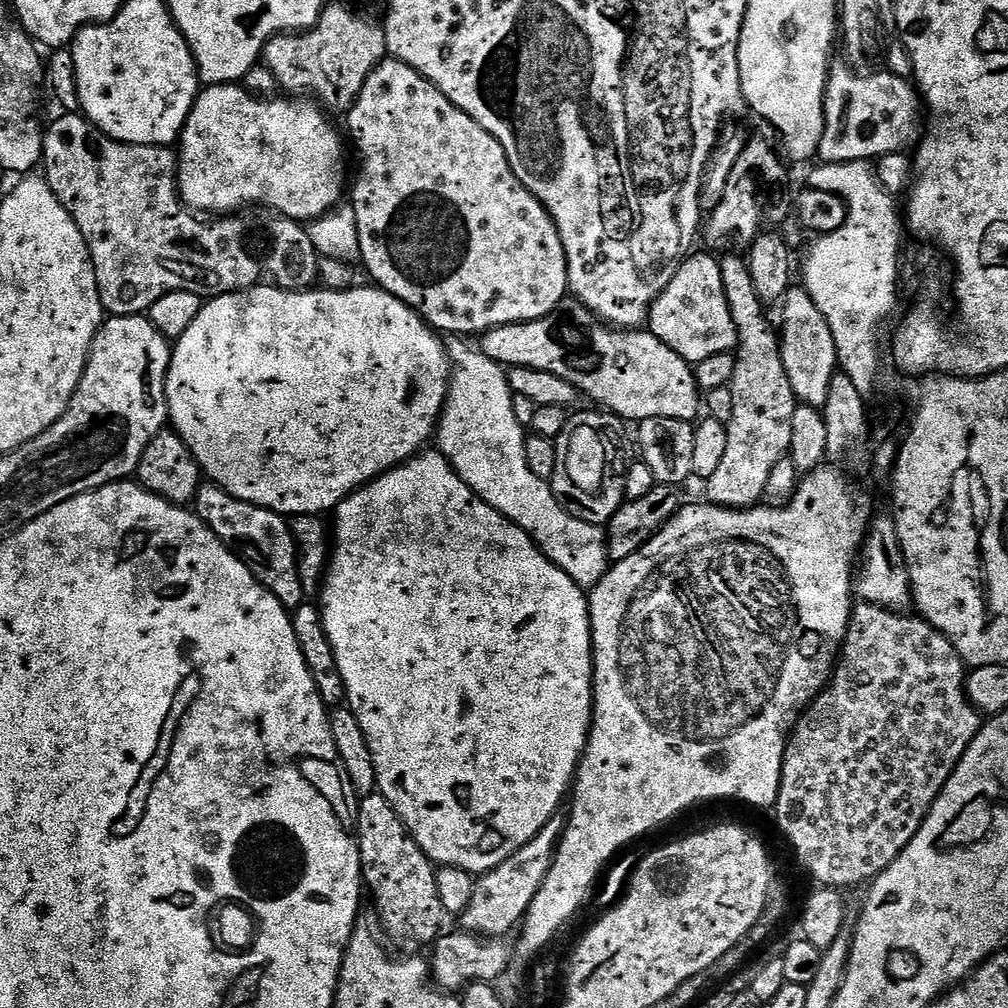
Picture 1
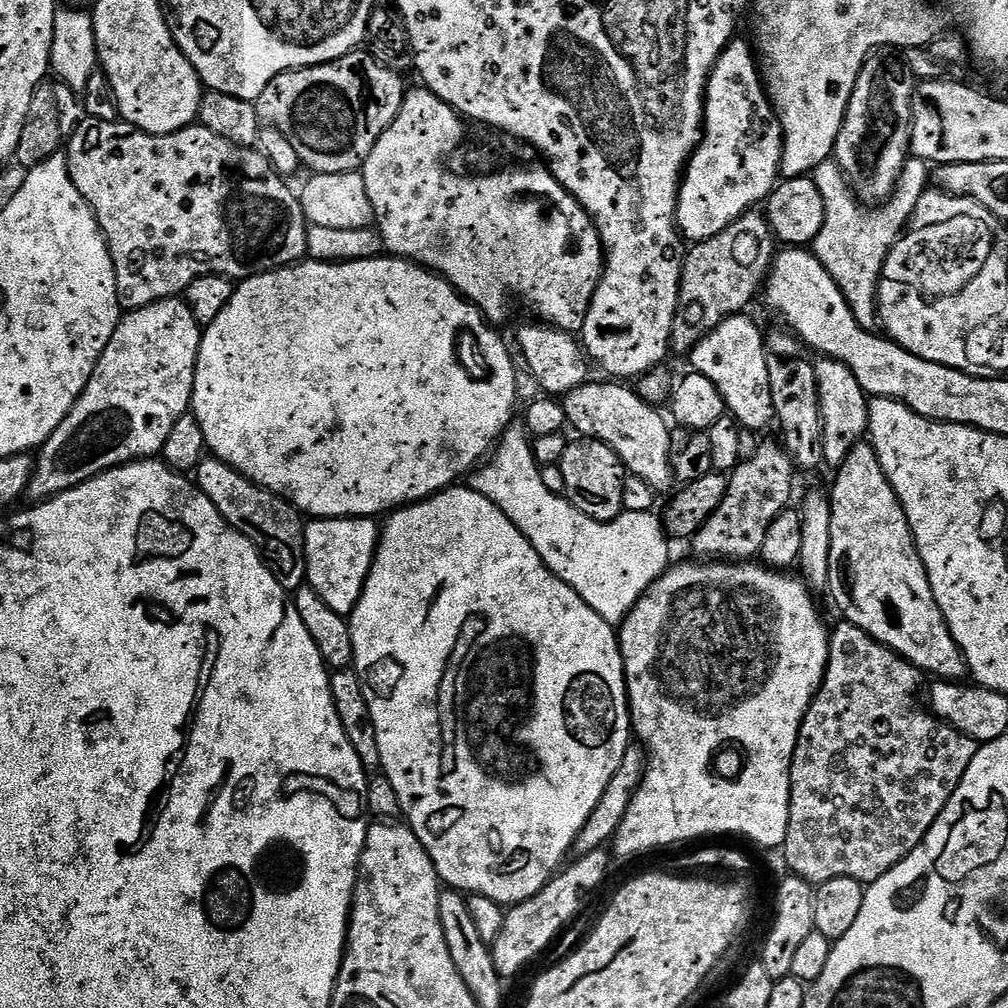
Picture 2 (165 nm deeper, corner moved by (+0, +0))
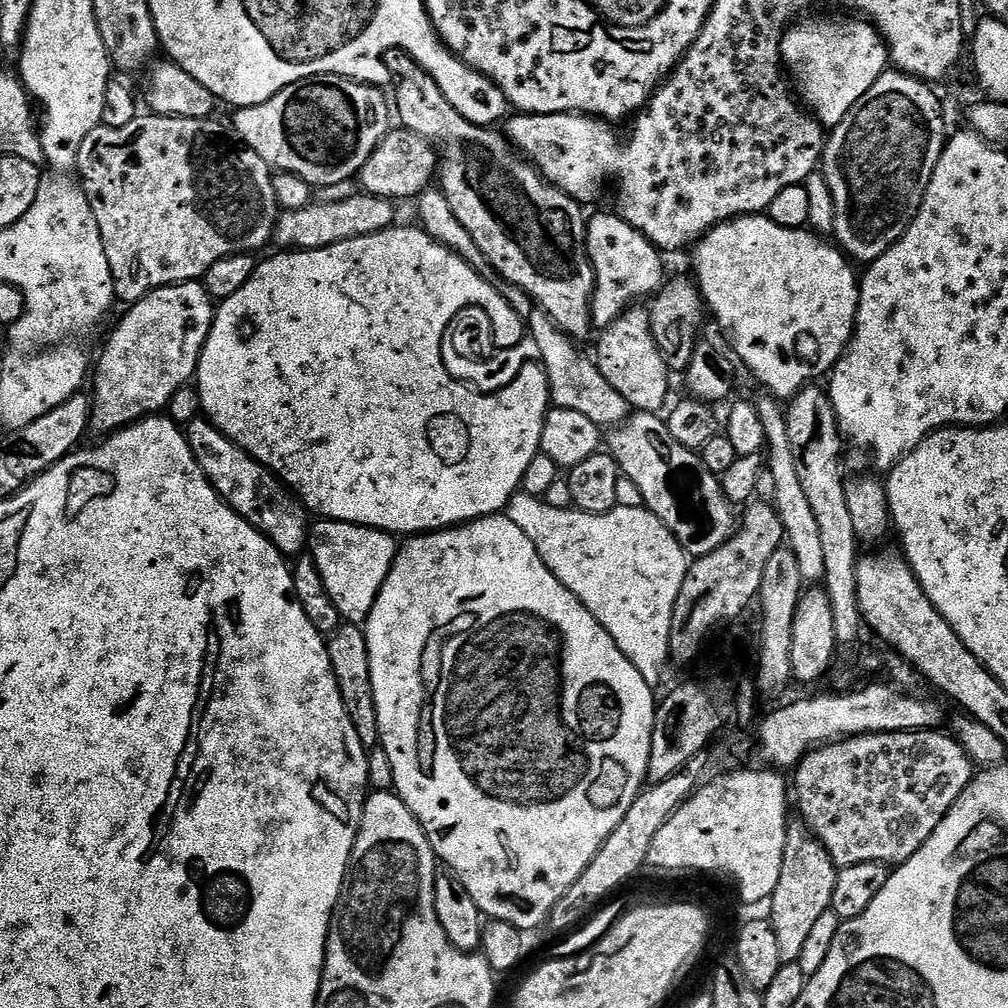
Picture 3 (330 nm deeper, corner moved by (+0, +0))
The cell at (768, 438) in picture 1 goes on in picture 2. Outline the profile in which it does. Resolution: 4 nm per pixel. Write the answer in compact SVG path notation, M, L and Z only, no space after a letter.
M761 443L754 458L743 461L728 476L728 489L711 518L691 537L690 545L704 558L731 558L748 562L759 557L767 531L792 500L794 465L779 443Z

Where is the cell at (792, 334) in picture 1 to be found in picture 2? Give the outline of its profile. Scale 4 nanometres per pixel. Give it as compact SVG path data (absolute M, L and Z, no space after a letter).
M820 358L815 361L820 417L824 423L824 458L827 467L839 469L854 445L865 439L868 431L868 402L858 378L842 362Z

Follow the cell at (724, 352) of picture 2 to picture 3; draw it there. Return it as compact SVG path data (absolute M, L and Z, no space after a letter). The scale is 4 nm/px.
M772 398L759 401L762 426L766 430L765 445L767 451L772 451L772 457L767 457L766 469L774 474L776 496L774 507L780 515L784 527L784 538L797 559L801 578L804 582L823 581L826 561L822 550L822 537L818 531L818 521L814 518L814 510L810 510L810 501L802 491L802 481L798 478L798 469L794 466L794 450L790 450L790 434L788 433L788 418L783 407L779 408L777 401Z

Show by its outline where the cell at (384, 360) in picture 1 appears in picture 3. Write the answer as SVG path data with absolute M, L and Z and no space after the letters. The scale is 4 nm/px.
M391 226L368 236L350 238L324 249L280 250L269 260L261 259L250 282L246 282L238 294L230 294L230 298L223 300L215 309L212 329L200 355L194 384L200 389L203 415L222 430L222 434L229 436L239 448L262 462L262 466L269 468L288 485L309 513L325 520L360 524L391 534L401 532L404 538L411 538L503 513L513 496L521 491L524 475L530 470L534 458L541 455L542 428L550 411L550 399L547 374L540 362L523 365L519 369L520 380L516 380L508 392L500 392L500 396L472 396L472 392L464 392L460 384L452 384L452 380L448 380L448 372L444 372L444 364L440 364L440 332L444 332L444 324L448 324L448 316L452 316L456 308L464 308L464 304L484 304L484 308L488 308L488 316L492 316L492 324L496 324L496 332L500 332L500 350L516 348L526 340L526 320L512 309L499 287L487 280L487 275L475 272L459 254L442 246L419 226L398 227Z

